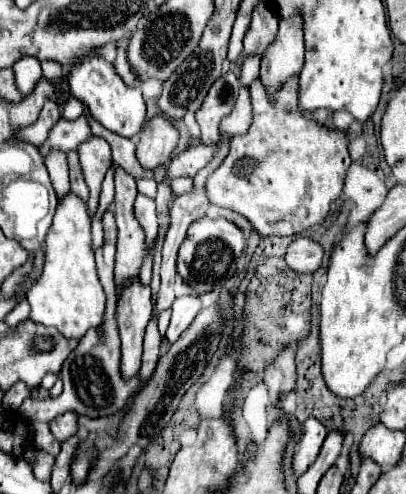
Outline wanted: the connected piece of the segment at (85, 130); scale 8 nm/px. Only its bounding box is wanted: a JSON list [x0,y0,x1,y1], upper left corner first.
[39,116,91,158]

